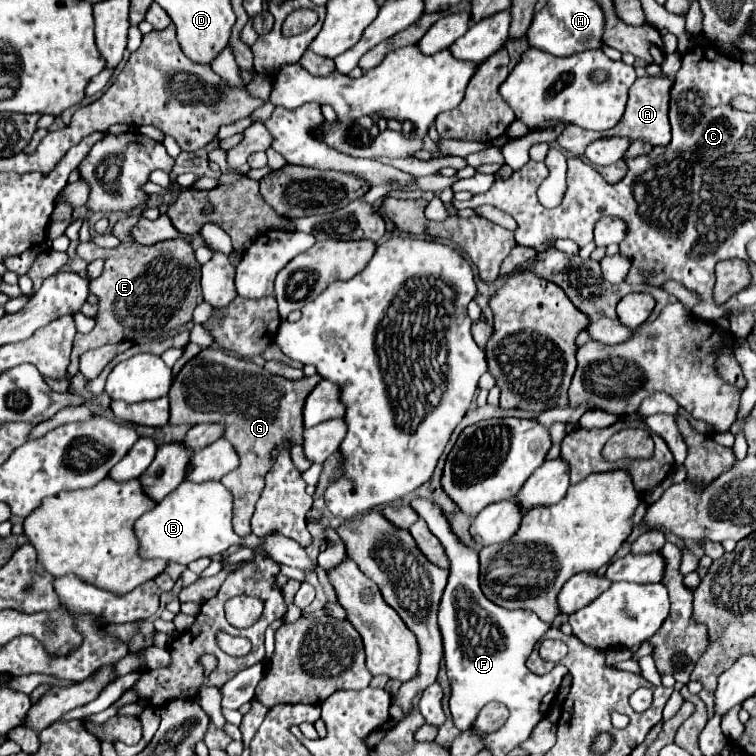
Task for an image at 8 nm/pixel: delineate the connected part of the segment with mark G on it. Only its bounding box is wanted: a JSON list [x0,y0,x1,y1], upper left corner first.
[170,348,322,536]

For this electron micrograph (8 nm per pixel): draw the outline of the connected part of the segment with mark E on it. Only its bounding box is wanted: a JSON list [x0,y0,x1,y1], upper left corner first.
[46,215,202,392]

